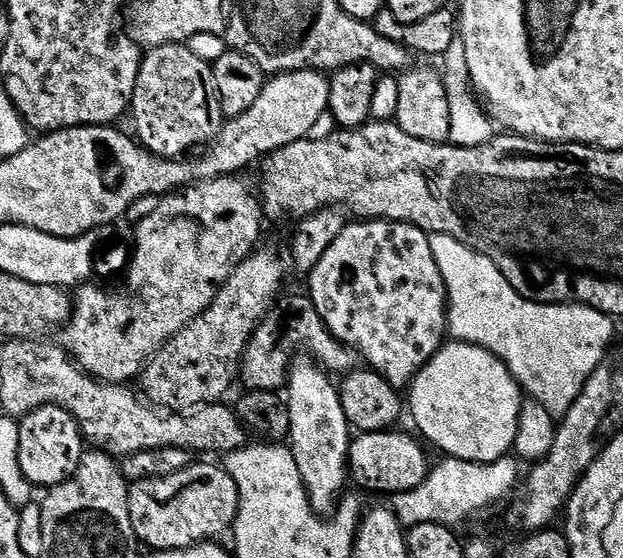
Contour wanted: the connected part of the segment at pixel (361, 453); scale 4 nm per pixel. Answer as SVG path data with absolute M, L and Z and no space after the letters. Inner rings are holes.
M399 429L356 434L350 440L347 455L346 470L349 472L350 482L355 482L367 491L380 491L385 497L416 489L430 474L433 463L427 460L427 455L423 452L424 444L412 435L402 435Z

